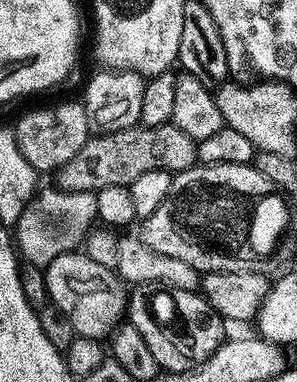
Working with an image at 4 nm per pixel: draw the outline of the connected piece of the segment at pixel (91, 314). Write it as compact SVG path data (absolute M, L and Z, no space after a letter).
M83 251L66 252L54 258L43 274L51 307L62 310L70 318L70 326L74 326L77 336L100 340L125 319L128 307L125 281L113 269L92 261Z

